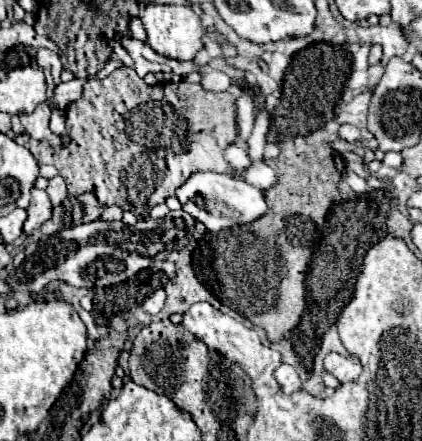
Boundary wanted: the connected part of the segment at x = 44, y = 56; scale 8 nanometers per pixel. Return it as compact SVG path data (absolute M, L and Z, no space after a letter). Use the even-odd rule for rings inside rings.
M40 48L36 54L36 62L40 68L48 68L52 72L54 82L60 82L60 72L62 72L62 62L60 56L48 48Z

